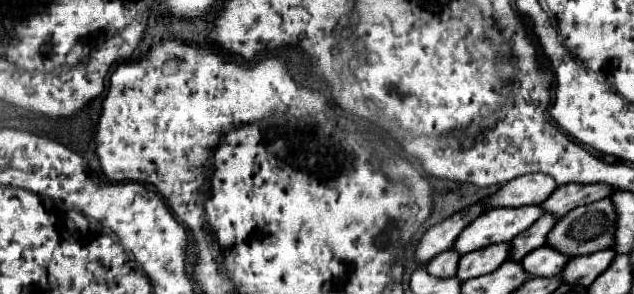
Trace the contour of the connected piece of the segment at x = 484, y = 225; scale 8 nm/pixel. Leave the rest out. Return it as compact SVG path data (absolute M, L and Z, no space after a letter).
M526 205L518 209L490 209L486 215L482 215L482 219L476 219L462 231L454 243L454 249L464 255L490 243L510 243L542 215L544 209L538 205Z

